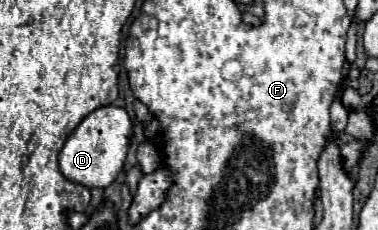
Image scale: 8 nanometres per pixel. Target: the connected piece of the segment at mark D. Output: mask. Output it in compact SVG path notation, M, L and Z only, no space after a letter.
M103 106L83 118L83 122L75 128L75 132L67 138L61 154L59 154L59 170L61 174L85 188L107 188L117 174L123 170L125 156L129 150L131 138L131 120L125 108Z

